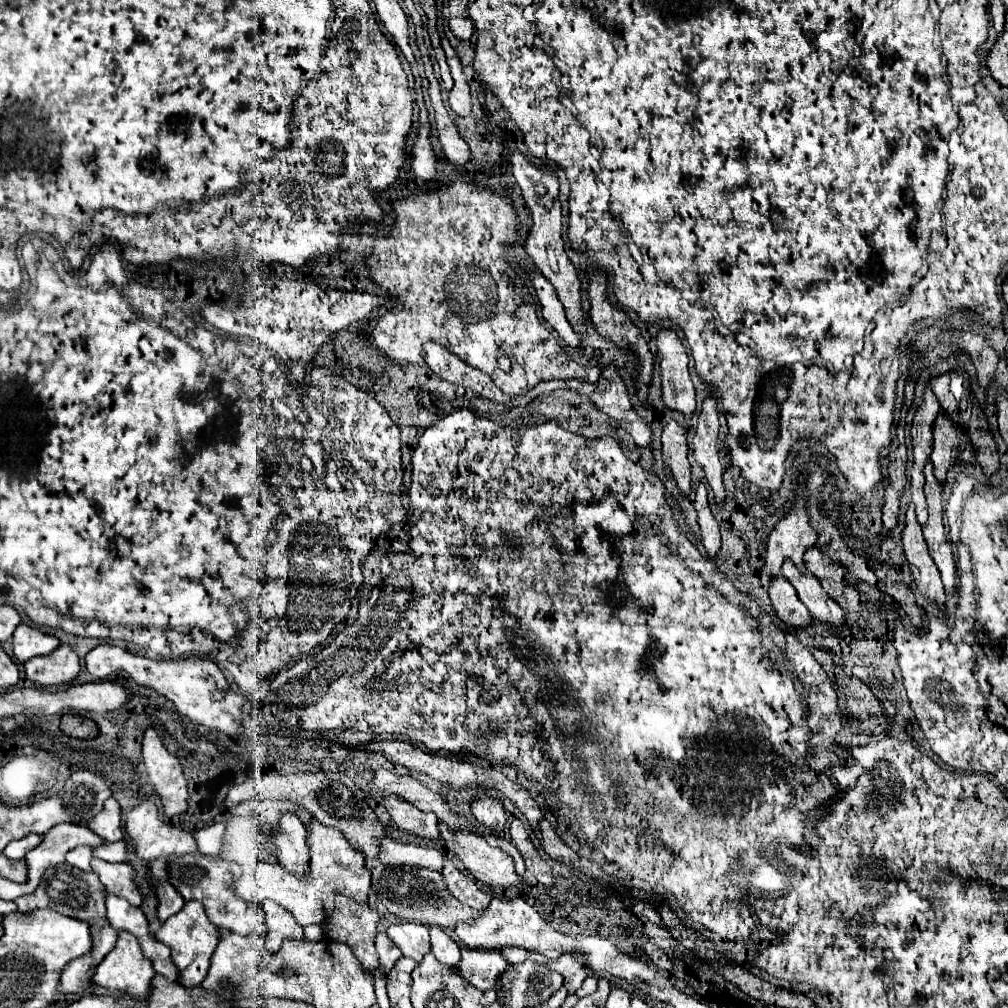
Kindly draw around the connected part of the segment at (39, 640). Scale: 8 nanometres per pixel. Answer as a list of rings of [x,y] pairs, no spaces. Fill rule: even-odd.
[[[18,624],[14,636],[12,636],[12,644],[14,644],[14,656],[20,662],[28,662],[34,656],[46,656],[50,652],[54,652],[60,646],[60,640],[52,634],[44,634],[38,628],[32,628],[28,624]]]

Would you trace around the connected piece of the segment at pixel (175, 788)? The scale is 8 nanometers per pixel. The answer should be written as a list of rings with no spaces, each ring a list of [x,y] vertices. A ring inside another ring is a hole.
[[[148,728],[142,742],[142,754],[144,764],[150,776],[150,782],[154,784],[164,816],[176,816],[186,812],[188,808],[188,788],[186,778],[182,774],[182,764],[176,756],[172,756],[164,744],[160,742],[154,728]]]

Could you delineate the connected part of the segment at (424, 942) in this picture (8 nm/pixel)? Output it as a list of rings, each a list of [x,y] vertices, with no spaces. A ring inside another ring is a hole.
[[[406,922],[406,924],[392,924],[386,934],[398,948],[402,950],[404,956],[414,958],[416,962],[422,962],[422,958],[431,952],[430,936],[428,936],[428,926],[416,924],[416,922]]]

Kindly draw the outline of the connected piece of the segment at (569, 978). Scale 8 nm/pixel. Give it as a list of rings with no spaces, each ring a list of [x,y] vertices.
[[[560,956],[558,960],[550,960],[548,968],[564,976],[564,986],[568,994],[574,994],[588,976],[588,966],[578,956]]]

